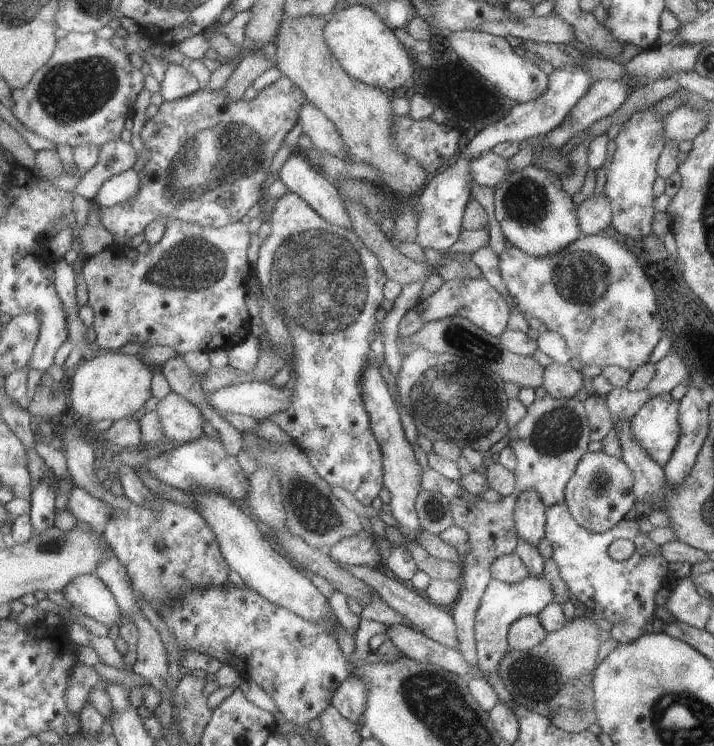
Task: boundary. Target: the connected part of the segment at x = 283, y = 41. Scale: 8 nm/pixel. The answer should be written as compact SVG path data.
M284 14L277 36L276 67L291 78L305 92L308 101L315 104L341 134L351 161L373 166L381 174L381 183L399 196L419 194L426 186L427 170L423 164L395 146L399 128L395 126L395 106L390 92L370 86L351 77L334 56L325 36L326 16L293 18Z

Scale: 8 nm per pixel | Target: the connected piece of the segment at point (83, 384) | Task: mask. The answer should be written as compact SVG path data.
M102 352L91 360L81 361L78 370L71 377L69 397L76 418L81 422L91 423L109 419L118 422L133 416L153 397L151 388L156 368L140 355L127 356L119 352Z

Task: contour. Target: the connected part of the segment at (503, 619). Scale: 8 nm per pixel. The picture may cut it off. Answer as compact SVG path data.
M529 575L515 584L507 584L491 578L490 582L485 586L483 594L481 594L481 600L479 600L474 617L474 644L477 668L481 668L481 672L487 676L486 682L495 691L498 701L504 702L511 710L513 708L512 697L505 690L505 686L497 674L497 664L501 660L501 656L509 650L507 630L515 620L519 620L526 615L536 616L545 606L552 602L553 590L551 590L549 582L544 578L535 578L535 576Z

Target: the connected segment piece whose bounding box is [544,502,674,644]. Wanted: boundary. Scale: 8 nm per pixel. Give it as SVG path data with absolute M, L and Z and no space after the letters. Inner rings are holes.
M564 502L561 504L553 504L545 510L545 539L551 543L553 548L552 559L559 570L559 577L575 596L577 601L581 602L585 607L584 614L592 620L605 618L611 622L610 636L618 643L629 644L639 638L645 632L663 633L665 623L655 616L655 594L663 586L672 585L674 579L672 577L671 568L667 568L667 560L659 554L659 546L654 544L647 536L639 532L636 519L621 520L615 526L609 528L603 533L593 533L584 530L579 524L576 524L568 512ZM628 539L633 542L635 550L623 561L611 560L609 554L609 546L613 540Z

